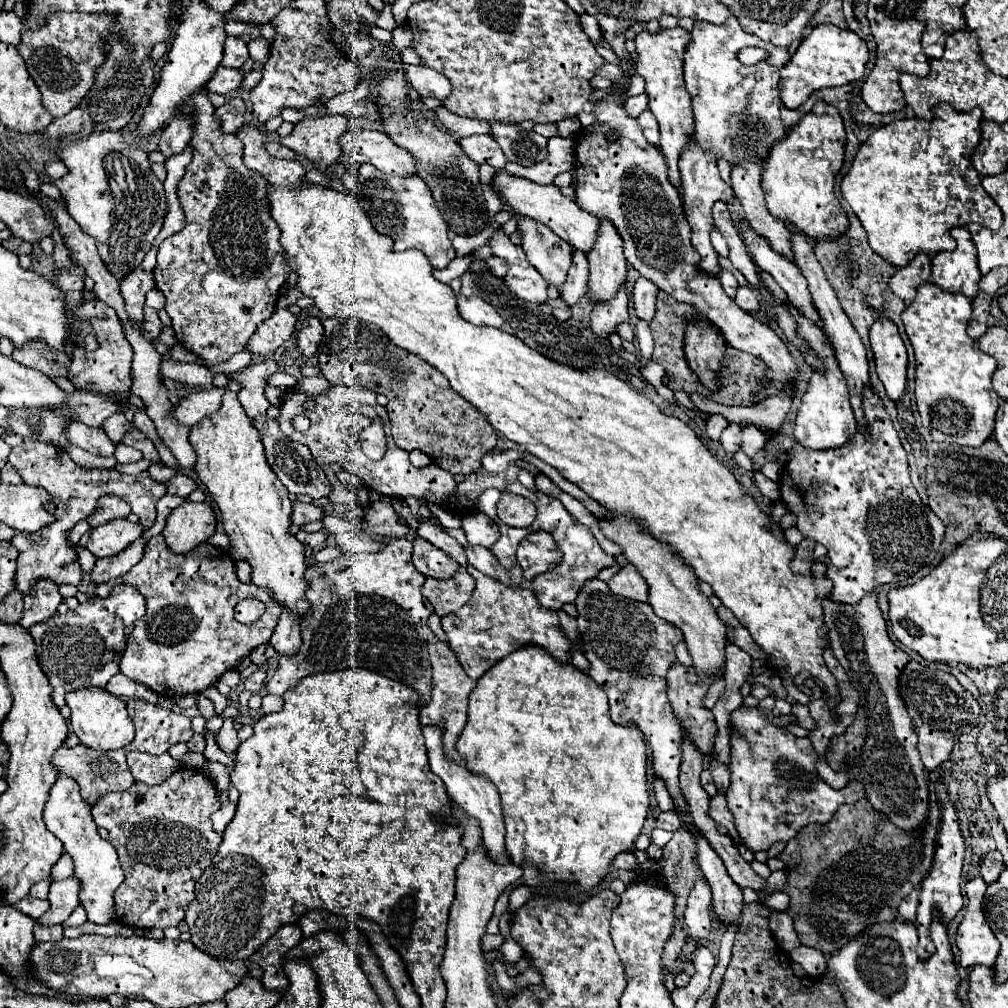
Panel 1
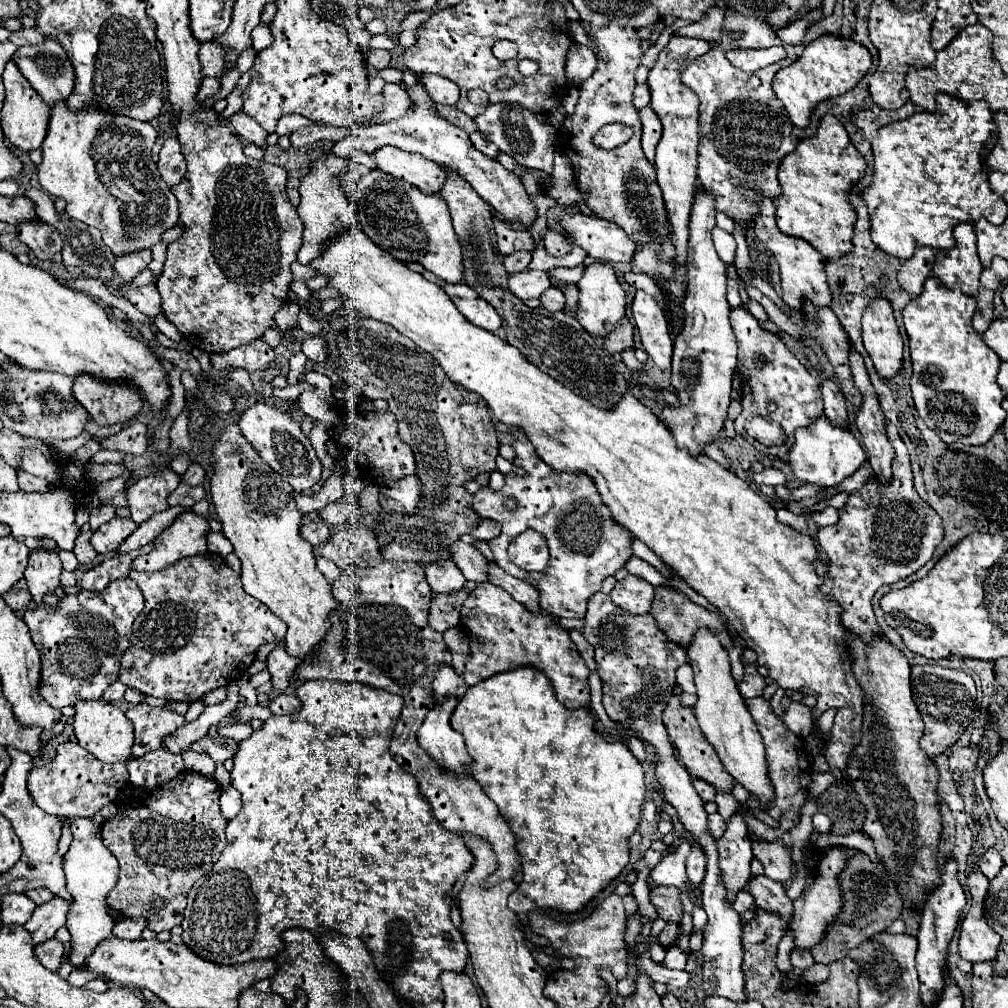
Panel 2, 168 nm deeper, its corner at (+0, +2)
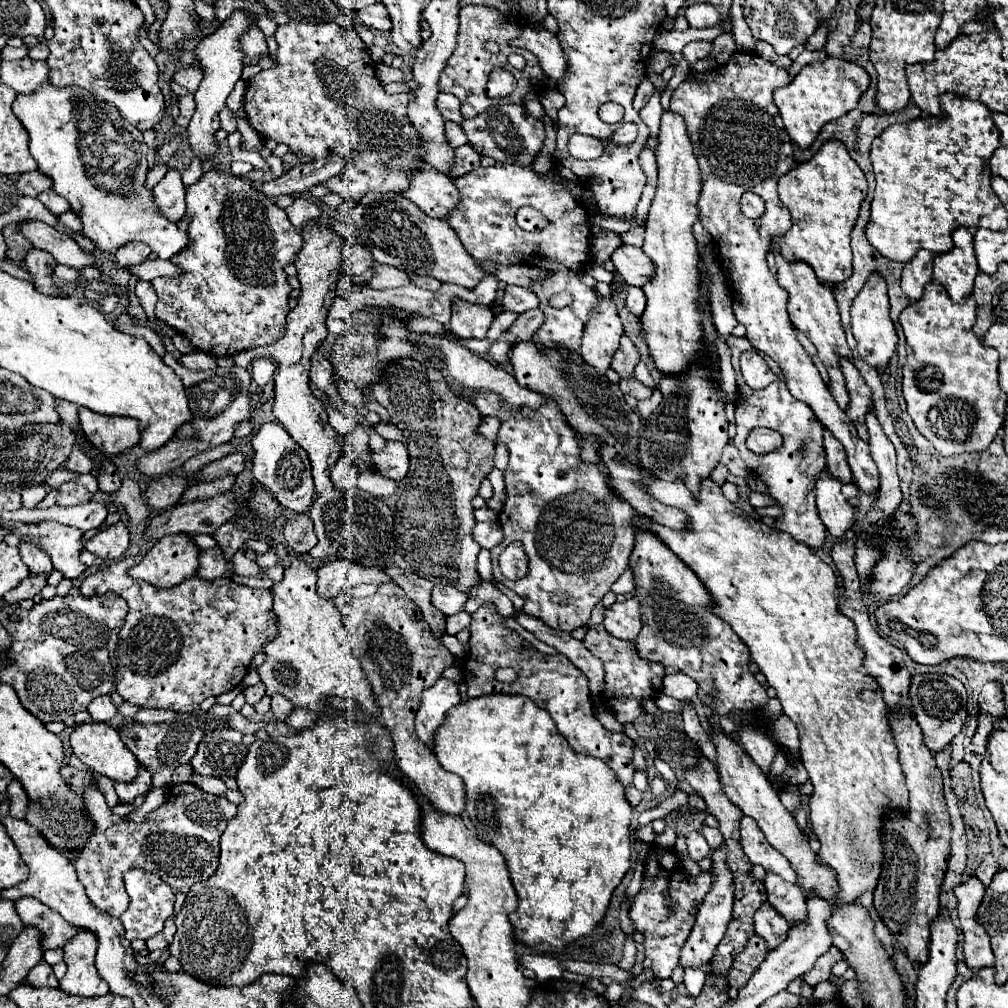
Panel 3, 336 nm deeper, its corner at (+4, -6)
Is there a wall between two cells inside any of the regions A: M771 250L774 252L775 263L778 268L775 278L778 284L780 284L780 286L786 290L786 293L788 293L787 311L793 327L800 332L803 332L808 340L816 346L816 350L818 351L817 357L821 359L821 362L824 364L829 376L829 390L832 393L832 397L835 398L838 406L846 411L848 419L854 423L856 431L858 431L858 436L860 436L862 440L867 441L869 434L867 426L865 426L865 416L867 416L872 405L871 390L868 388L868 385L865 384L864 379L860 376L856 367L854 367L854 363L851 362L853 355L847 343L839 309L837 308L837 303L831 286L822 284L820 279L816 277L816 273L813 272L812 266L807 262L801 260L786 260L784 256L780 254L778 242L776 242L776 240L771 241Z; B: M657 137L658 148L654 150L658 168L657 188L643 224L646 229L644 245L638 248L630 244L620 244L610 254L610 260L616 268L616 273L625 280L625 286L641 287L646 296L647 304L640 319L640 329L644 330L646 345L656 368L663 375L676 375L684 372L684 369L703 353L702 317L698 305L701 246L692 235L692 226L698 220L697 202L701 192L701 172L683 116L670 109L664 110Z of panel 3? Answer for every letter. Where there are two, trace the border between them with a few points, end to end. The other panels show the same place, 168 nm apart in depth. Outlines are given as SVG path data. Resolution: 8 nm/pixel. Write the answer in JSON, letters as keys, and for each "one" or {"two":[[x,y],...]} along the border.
{"A":{"two":[[850,361],[845,356],[838,360],[848,396],[845,409]]},"B":{"two":[[642,248],[645,255],[654,265],[654,270],[650,278],[640,286]]}}

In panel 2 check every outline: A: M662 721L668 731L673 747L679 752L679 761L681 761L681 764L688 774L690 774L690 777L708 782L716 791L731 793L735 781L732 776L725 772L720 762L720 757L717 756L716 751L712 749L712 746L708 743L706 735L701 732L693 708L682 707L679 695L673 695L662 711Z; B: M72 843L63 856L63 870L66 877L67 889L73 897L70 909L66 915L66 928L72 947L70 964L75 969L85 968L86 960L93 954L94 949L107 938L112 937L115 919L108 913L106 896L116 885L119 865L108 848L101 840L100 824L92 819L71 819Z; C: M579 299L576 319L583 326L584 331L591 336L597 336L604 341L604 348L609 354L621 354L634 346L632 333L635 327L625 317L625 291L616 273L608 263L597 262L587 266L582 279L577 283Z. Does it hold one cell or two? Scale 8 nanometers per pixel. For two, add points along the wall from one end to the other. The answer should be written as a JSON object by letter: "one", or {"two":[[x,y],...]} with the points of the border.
{"A":"one","B":"one","C":{"two":[[625,317],[609,334],[602,338]]}}

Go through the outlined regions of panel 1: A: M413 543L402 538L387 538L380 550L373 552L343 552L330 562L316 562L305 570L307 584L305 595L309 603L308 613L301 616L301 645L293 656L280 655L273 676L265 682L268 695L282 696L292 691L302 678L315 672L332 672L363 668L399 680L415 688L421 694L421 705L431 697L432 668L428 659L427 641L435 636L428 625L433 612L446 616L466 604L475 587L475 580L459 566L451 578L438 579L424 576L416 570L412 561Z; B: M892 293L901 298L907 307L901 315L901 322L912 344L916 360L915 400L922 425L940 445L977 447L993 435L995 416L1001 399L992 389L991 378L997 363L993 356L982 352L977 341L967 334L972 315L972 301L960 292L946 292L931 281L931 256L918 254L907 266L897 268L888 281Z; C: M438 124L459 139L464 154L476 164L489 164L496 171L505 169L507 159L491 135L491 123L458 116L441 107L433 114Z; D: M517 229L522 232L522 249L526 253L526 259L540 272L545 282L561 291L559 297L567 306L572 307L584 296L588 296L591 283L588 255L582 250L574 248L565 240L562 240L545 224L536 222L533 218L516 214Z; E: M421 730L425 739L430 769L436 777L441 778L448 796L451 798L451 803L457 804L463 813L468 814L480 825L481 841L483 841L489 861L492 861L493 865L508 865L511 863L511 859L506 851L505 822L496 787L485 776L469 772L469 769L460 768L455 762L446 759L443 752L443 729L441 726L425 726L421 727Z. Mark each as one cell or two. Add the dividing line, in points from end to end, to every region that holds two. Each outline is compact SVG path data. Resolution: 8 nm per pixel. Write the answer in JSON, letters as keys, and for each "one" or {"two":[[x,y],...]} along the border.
{"A":{"two":[[427,577],[423,581],[420,591],[434,611]]},"B":{"two":[[930,281],[924,281],[916,289],[913,300],[907,305]]},"C":{"two":[[490,135],[473,134],[459,139]]},"D":{"two":[[573,250],[571,263],[567,270],[566,283],[561,292]]},"E":"one"}

